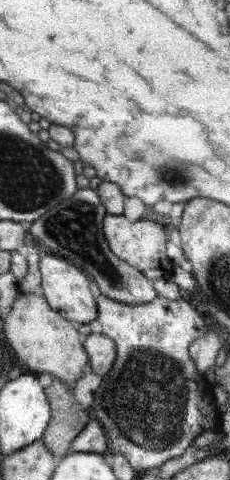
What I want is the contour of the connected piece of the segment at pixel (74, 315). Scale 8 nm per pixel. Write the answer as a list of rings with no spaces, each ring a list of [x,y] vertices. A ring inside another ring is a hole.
[[[49,253],[39,260],[39,271],[41,274],[39,293],[46,298],[53,310],[77,324],[86,324],[96,318],[97,308],[94,308],[94,300],[88,290],[88,278],[80,272],[80,269],[76,270],[75,265]]]

